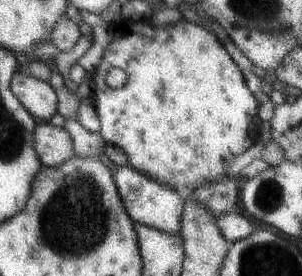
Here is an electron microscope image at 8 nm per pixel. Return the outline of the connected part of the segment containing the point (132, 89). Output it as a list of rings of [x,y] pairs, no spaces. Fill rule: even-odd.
[[[186,19],[184,21],[177,21],[174,26],[158,27],[151,25],[149,31],[141,31],[141,33],[139,33],[141,37],[137,37],[137,43],[133,45],[135,49],[131,49],[133,53],[125,51],[125,41],[127,41],[127,45],[129,45],[129,39],[123,37],[123,35],[115,37],[115,34],[115,27],[112,27],[111,37],[113,37],[113,39],[111,39],[111,45],[103,51],[101,63],[95,67],[95,71],[92,73],[92,106],[95,108],[97,117],[99,118],[99,131],[101,137],[105,139],[105,142],[123,149],[128,162],[135,171],[140,171],[142,175],[147,175],[149,179],[151,179],[151,177],[153,177],[155,181],[159,179],[158,182],[163,183],[163,185],[169,185],[171,189],[178,190],[184,194],[188,191],[203,187],[203,183],[213,183],[213,181],[219,181],[219,179],[225,179],[225,177],[232,175],[232,165],[235,163],[235,157],[241,155],[243,151],[251,149],[251,147],[256,144],[258,140],[257,127],[261,119],[259,118],[259,105],[257,101],[255,101],[255,96],[247,87],[247,83],[243,78],[243,72],[239,70],[237,64],[233,62],[233,59],[231,59],[231,56],[229,56],[229,53],[225,50],[224,44],[215,34],[205,29],[204,26],[198,25],[195,22],[191,23],[191,21],[187,21]],[[162,29],[167,33],[165,37],[161,35]],[[113,67],[125,72],[127,75],[126,83],[119,89],[104,88],[103,81]]]

